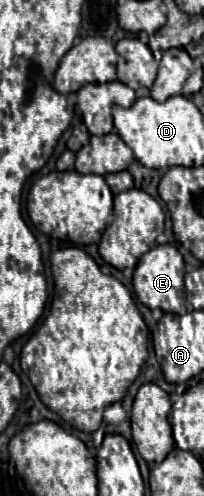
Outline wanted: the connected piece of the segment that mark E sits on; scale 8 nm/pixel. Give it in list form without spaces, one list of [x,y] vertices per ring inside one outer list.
[[[156,245],[144,257],[140,257],[134,269],[134,293],[140,303],[150,309],[162,309],[164,313],[186,313],[186,289],[184,289],[184,259],[174,245]]]

